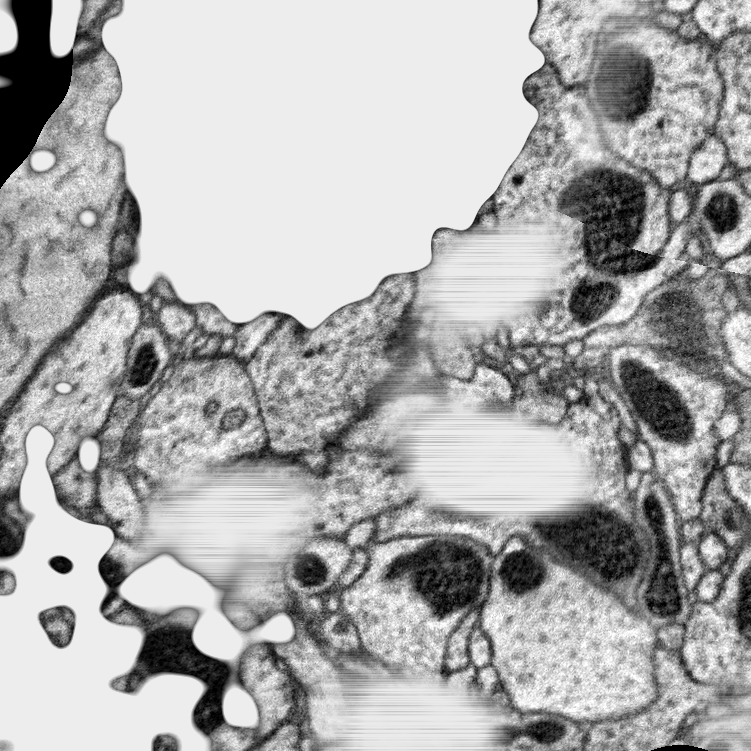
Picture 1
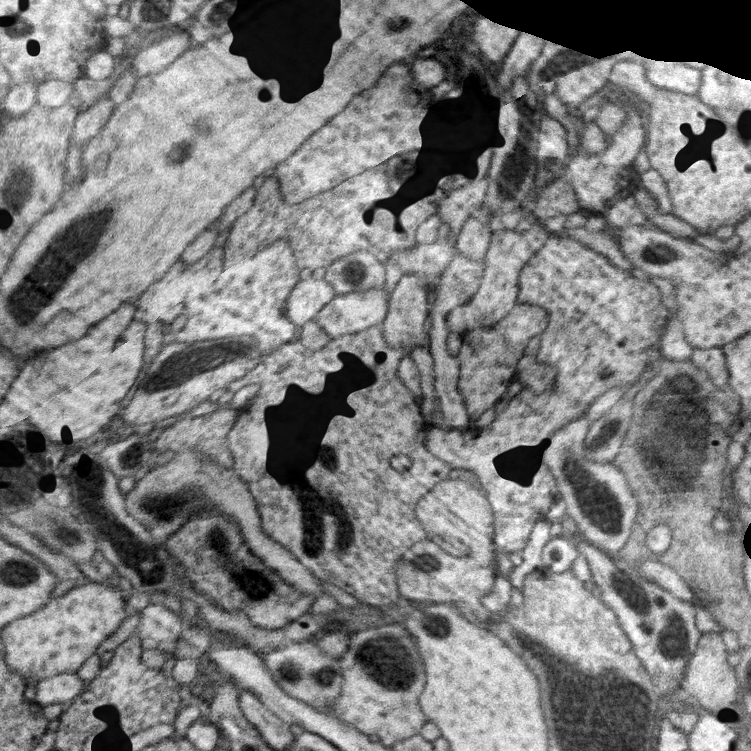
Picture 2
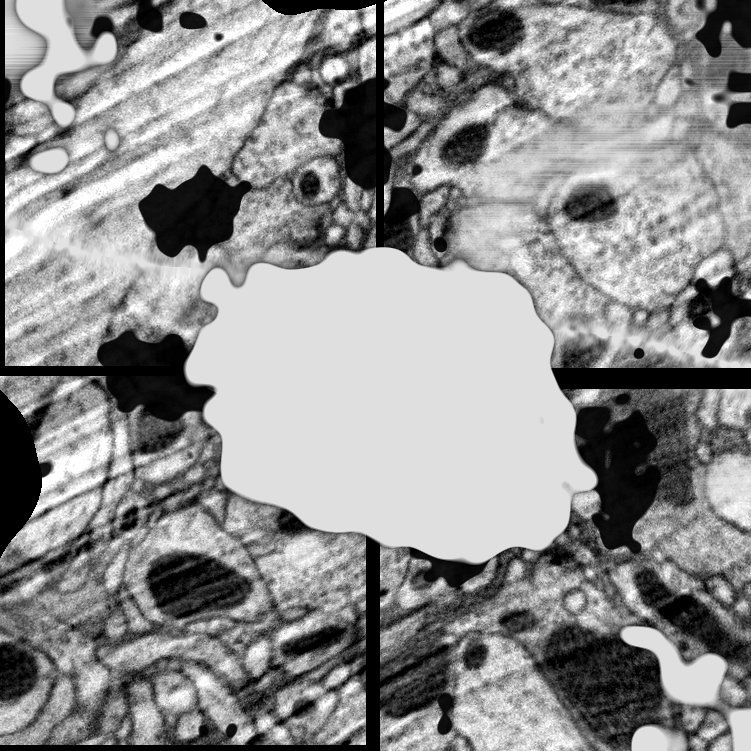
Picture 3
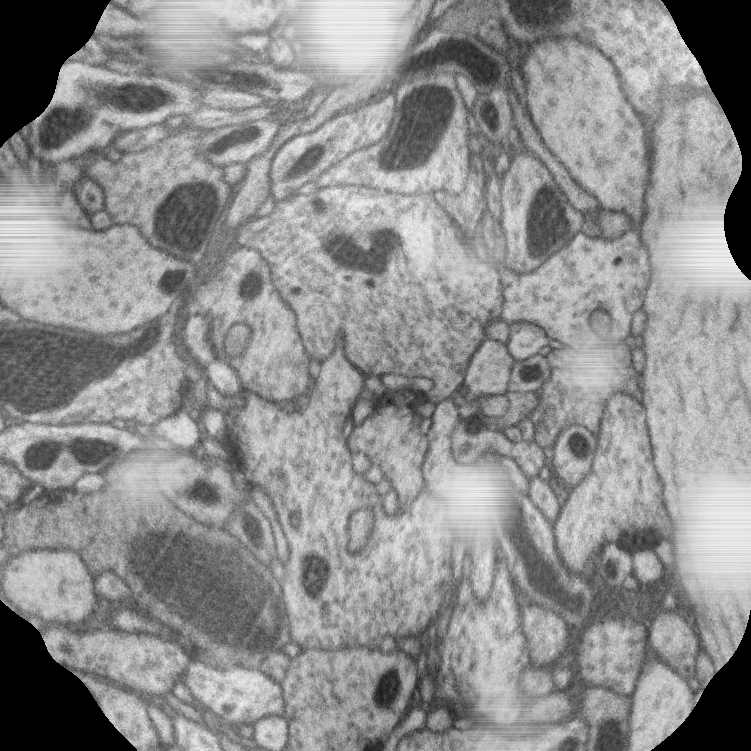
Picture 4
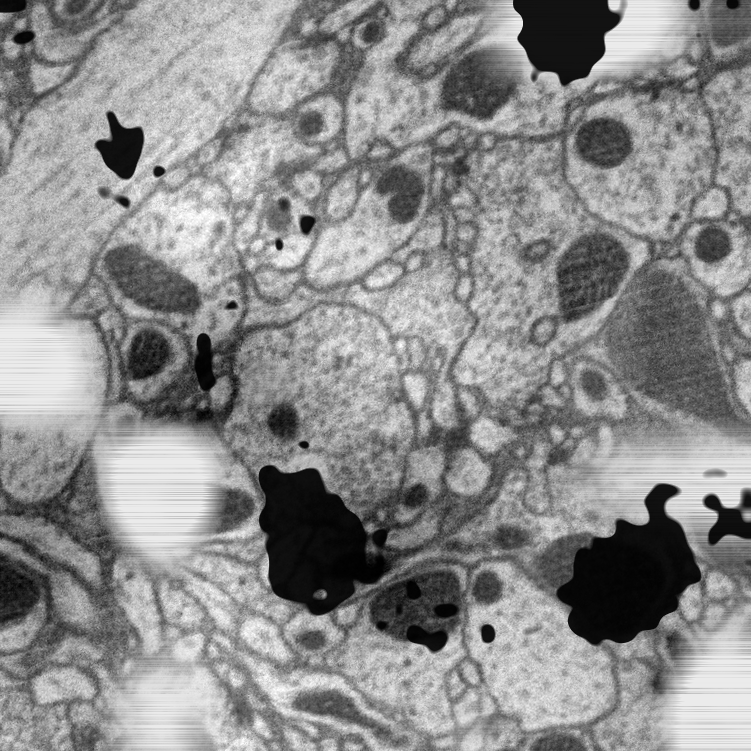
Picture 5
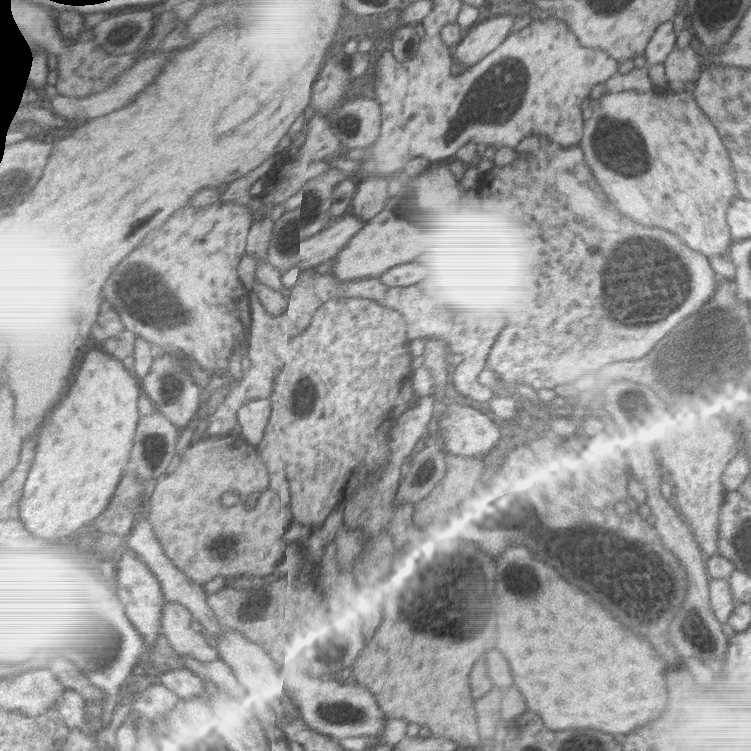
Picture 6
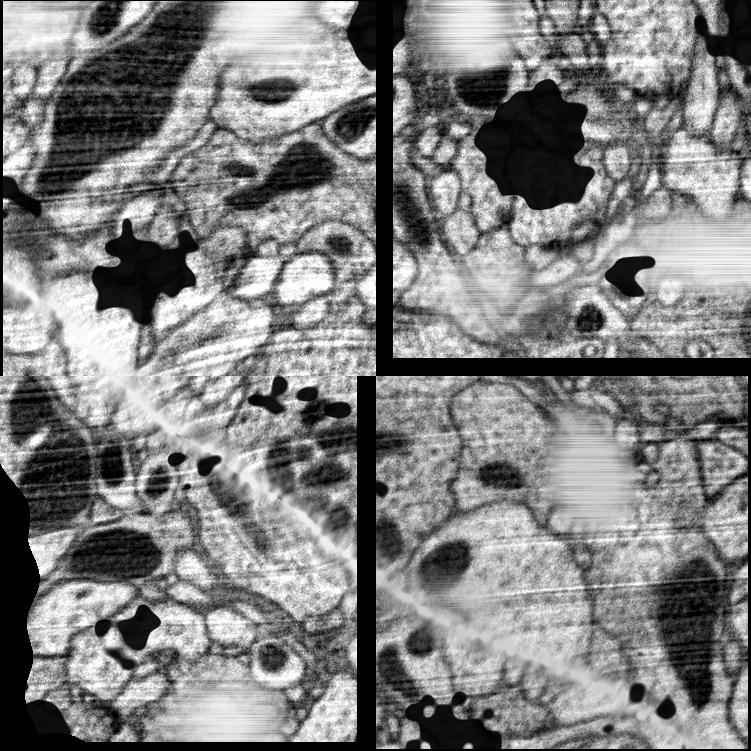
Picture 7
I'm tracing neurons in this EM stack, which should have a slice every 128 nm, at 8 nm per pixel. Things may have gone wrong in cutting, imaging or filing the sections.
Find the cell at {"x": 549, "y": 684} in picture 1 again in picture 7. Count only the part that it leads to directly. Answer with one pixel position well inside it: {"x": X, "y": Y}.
{"x": 530, "y": 603}

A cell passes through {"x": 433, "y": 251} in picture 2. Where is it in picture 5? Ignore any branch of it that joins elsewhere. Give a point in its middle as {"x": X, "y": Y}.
{"x": 247, "y": 229}

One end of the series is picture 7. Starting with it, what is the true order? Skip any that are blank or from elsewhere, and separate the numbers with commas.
7, 2, 4, 3, 5, 6, 1

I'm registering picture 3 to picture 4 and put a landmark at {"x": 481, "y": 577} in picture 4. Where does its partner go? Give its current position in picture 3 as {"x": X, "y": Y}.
{"x": 445, "y": 189}

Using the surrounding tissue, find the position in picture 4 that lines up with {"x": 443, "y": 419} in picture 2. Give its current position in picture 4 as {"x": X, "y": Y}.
{"x": 365, "y": 398}

